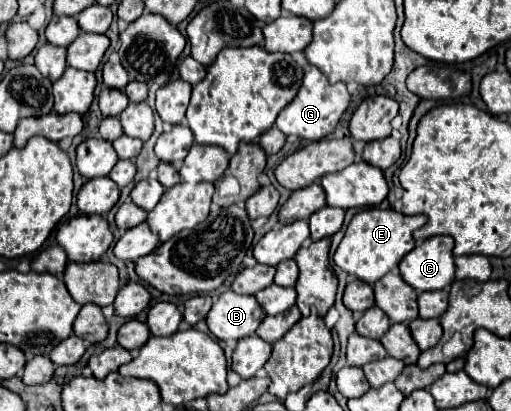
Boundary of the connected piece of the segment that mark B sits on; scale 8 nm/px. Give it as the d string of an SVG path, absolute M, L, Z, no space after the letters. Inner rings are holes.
M224 291L208 311L206 325L216 339L234 343L256 333L264 317L264 309L260 309L252 295L236 295L234 291Z

